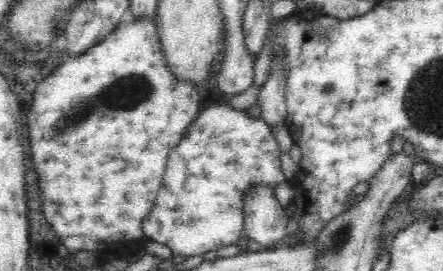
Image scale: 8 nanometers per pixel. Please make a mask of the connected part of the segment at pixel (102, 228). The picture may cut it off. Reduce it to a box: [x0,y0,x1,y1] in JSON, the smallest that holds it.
[28,16,203,254]

